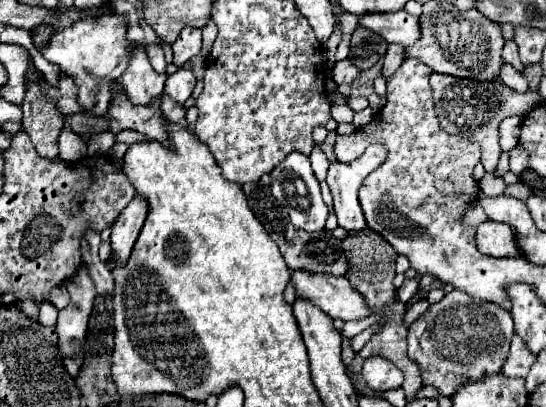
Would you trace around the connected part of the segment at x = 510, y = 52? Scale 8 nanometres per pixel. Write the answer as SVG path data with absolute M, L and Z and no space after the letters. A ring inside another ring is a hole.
M510 39L510 41L506 41L506 43L504 43L504 49L502 49L502 57L504 57L504 61L506 61L506 63L514 65L518 71L522 71L522 69L524 69L522 61L518 59L518 47L516 47L514 39Z

